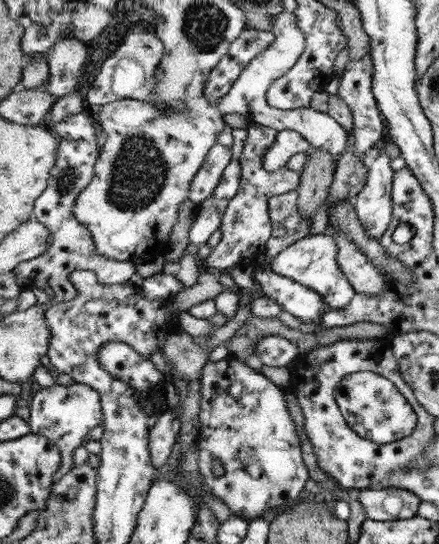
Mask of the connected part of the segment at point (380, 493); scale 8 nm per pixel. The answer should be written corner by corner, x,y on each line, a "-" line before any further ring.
394,487
360,489
357,500
362,503
367,519
381,522
415,518
421,504
414,492

